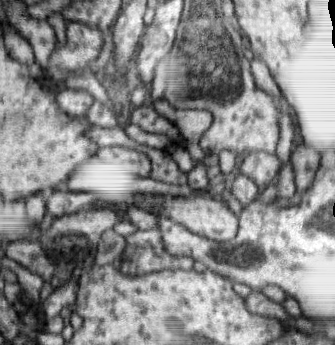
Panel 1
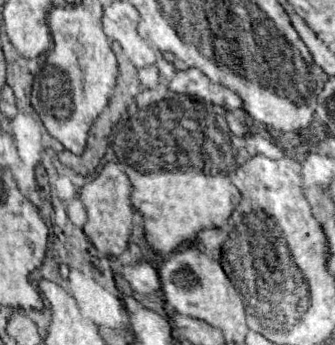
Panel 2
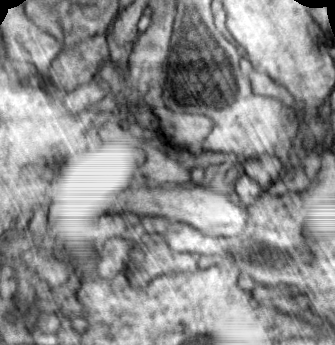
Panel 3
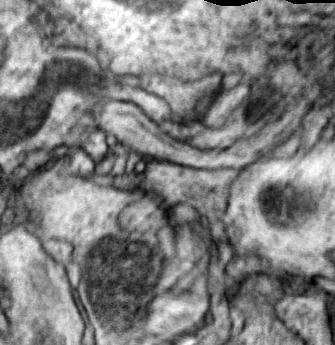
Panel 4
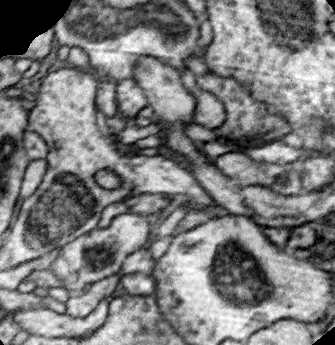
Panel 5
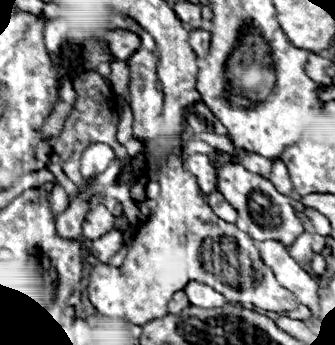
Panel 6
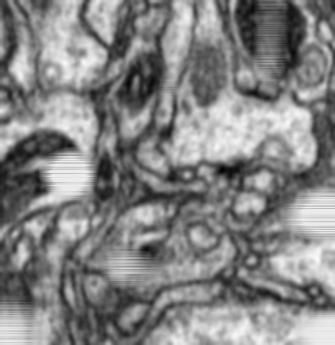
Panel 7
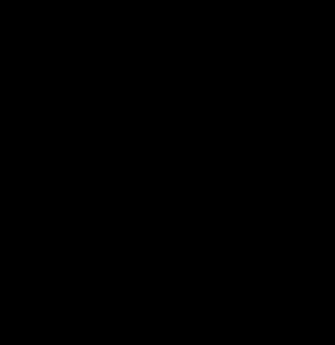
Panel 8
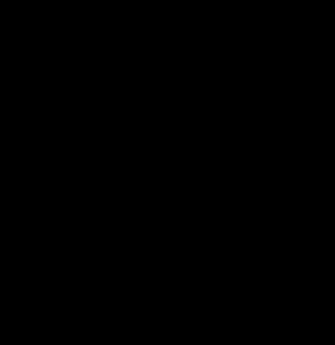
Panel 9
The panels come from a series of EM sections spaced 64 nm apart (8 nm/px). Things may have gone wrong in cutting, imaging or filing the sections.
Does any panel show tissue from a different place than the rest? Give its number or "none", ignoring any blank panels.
2

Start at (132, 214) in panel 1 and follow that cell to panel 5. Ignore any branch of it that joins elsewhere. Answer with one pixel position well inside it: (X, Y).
(199, 133)

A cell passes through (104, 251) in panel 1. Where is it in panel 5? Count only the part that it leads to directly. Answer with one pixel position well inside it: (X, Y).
(277, 152)

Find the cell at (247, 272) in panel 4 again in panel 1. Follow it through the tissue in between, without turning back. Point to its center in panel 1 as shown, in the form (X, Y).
(75, 102)

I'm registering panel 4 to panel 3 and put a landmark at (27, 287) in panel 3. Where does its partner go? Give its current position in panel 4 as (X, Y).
(322, 71)

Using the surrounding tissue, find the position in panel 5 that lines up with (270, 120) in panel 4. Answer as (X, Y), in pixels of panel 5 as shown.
(279, 200)

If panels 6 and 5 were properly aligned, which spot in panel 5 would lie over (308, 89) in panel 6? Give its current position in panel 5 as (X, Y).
(211, 333)

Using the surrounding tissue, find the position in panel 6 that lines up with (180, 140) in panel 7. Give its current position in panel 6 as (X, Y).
(187, 201)

